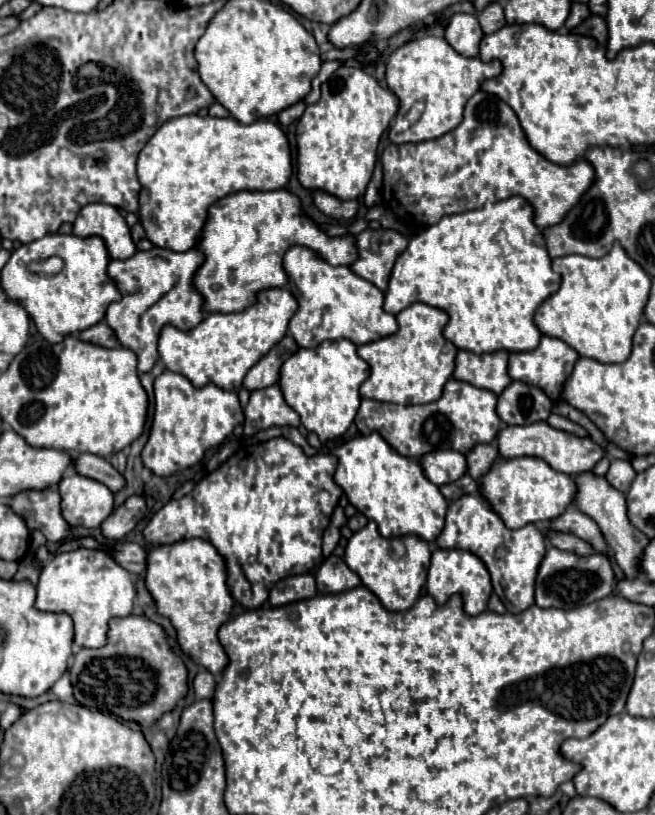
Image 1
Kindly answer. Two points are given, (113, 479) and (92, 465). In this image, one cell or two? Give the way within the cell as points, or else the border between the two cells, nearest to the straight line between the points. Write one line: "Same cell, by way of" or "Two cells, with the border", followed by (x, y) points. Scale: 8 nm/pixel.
Same cell, by way of (101, 473)

